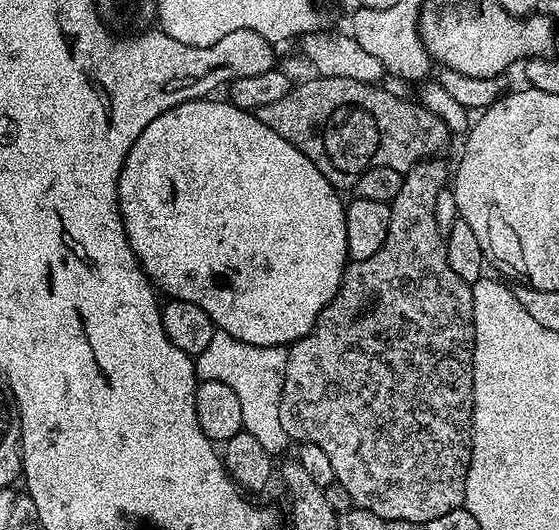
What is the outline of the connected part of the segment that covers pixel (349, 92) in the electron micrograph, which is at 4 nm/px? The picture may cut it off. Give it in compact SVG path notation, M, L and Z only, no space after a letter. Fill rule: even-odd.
M319 75L315 79L307 79L304 83L296 82L285 93L285 97L277 97L277 101L263 103L257 108L259 120L277 137L285 137L289 145L301 149L317 169L337 189L354 188L355 182L374 167L388 167L406 173L417 166L422 159L438 156L453 139L453 132L431 111L430 106L422 102L411 103L410 98L402 99L387 93L383 86L350 80L349 77Z

